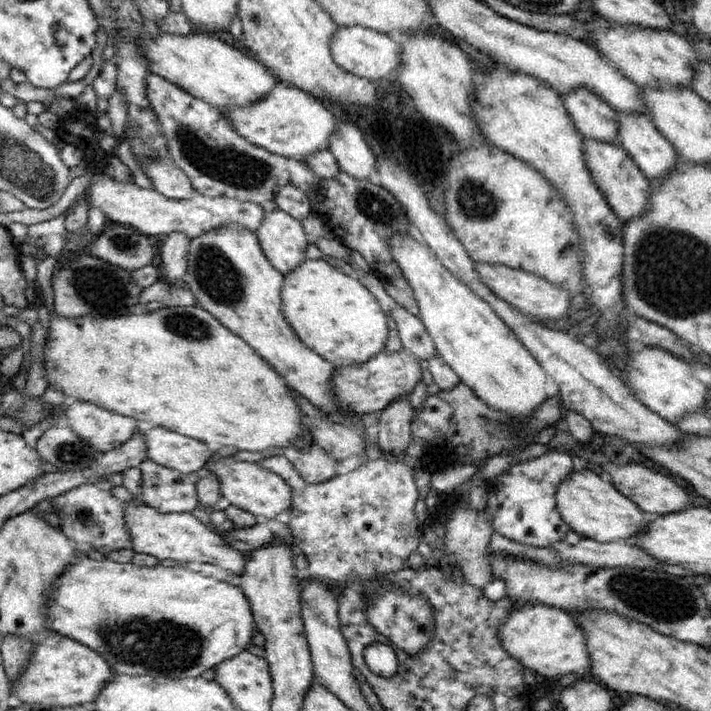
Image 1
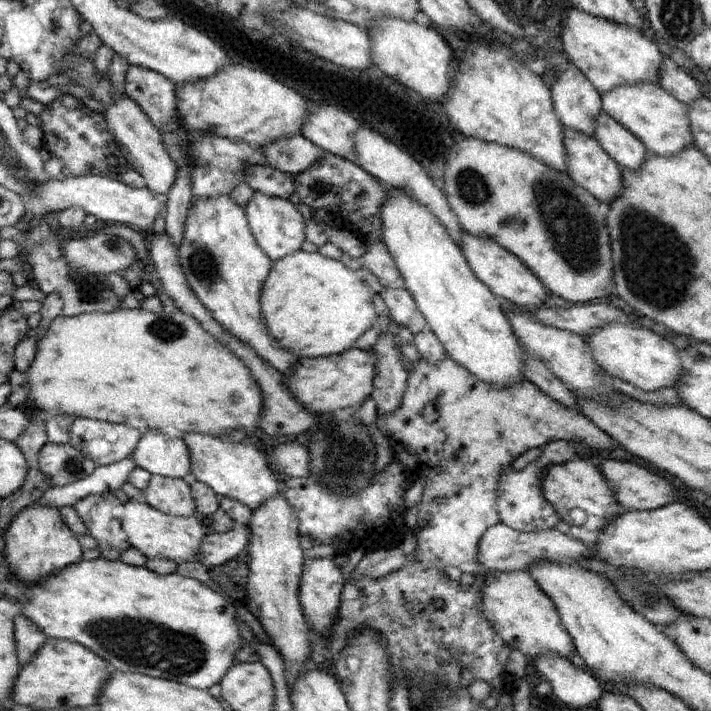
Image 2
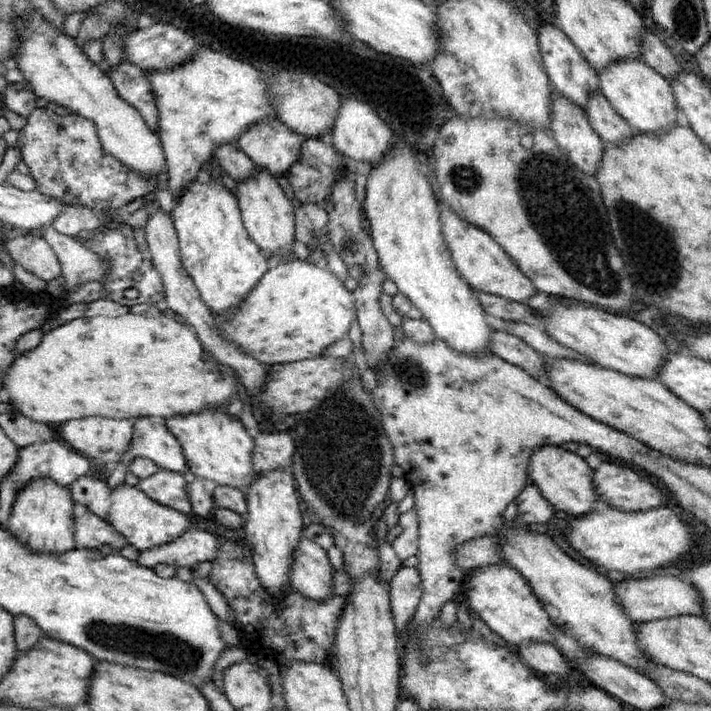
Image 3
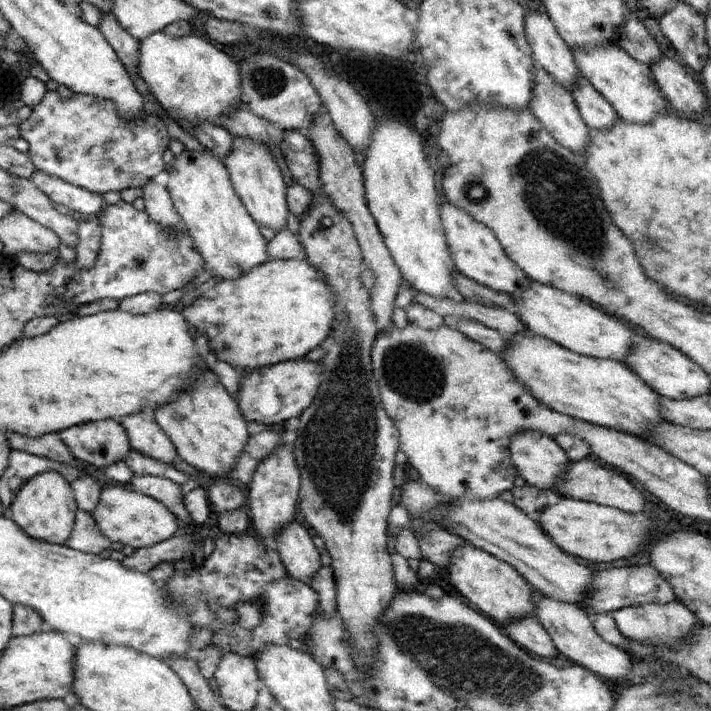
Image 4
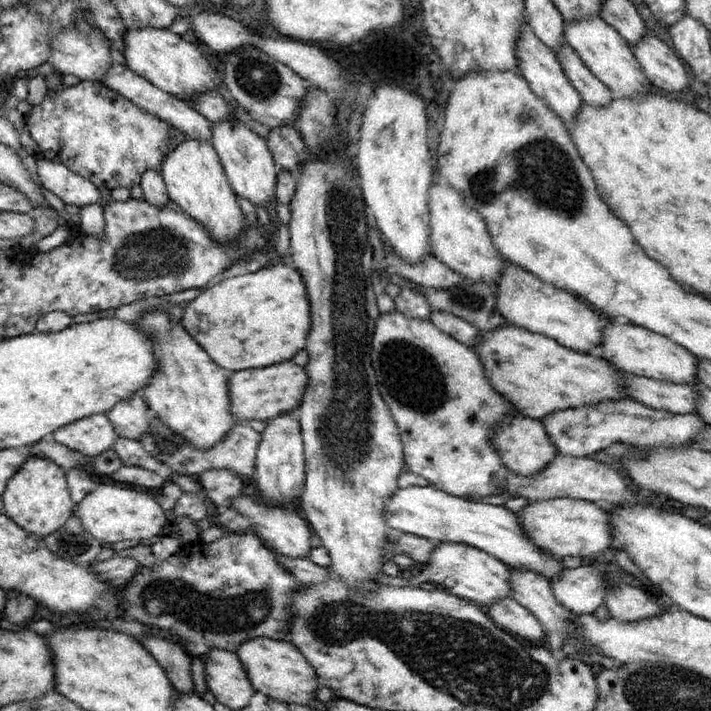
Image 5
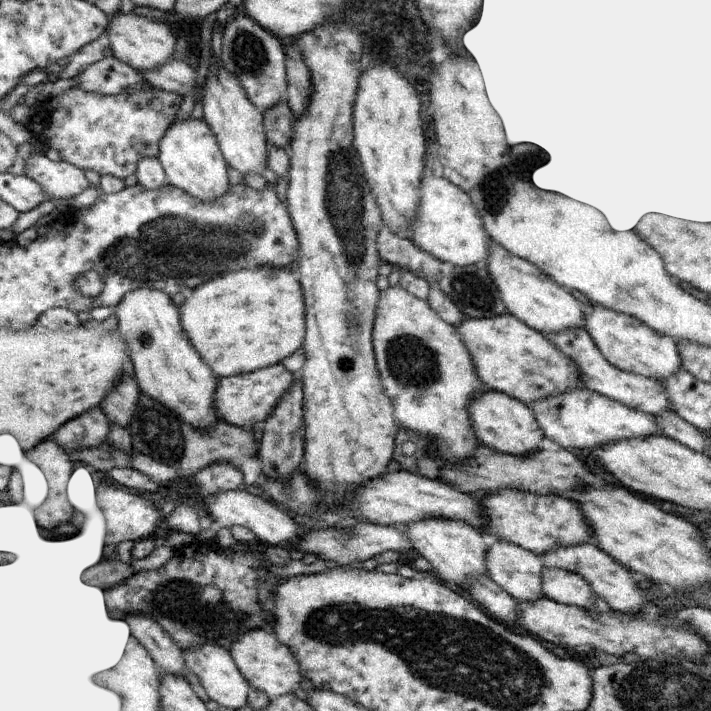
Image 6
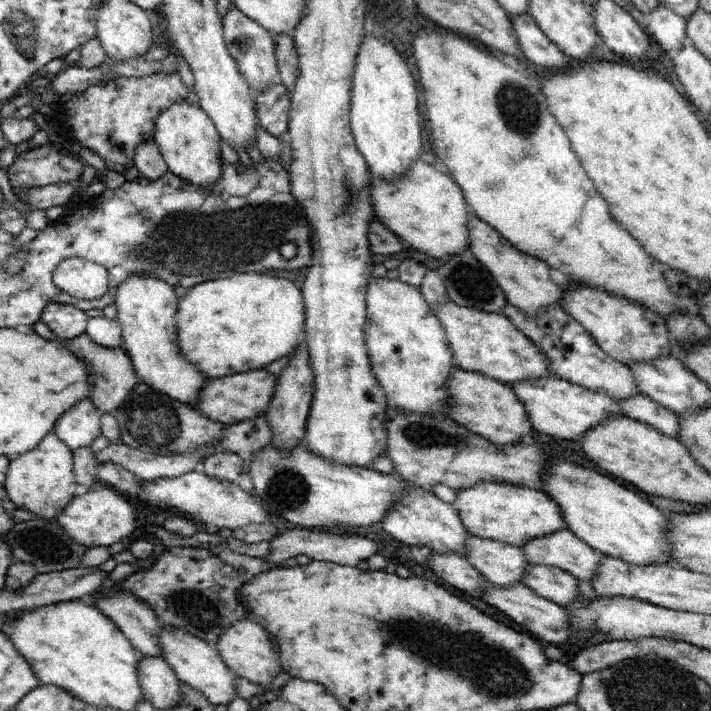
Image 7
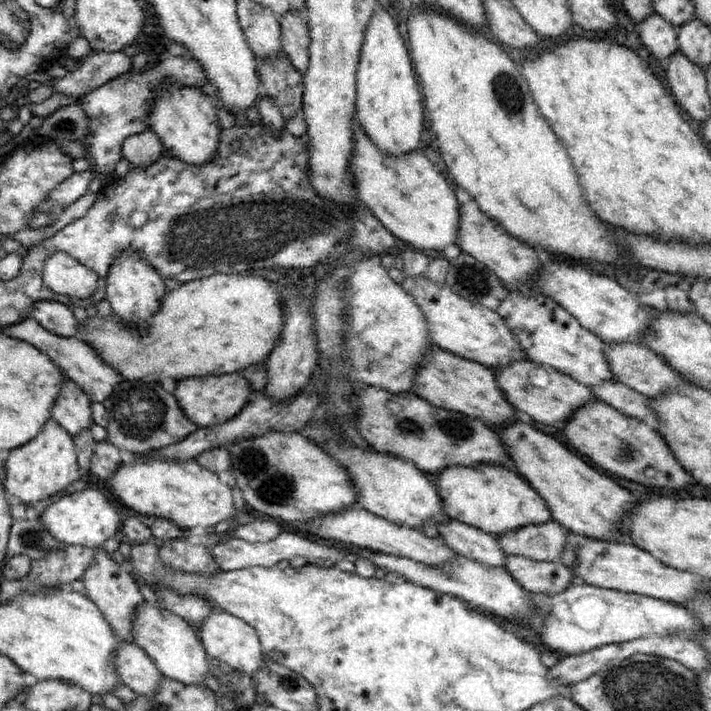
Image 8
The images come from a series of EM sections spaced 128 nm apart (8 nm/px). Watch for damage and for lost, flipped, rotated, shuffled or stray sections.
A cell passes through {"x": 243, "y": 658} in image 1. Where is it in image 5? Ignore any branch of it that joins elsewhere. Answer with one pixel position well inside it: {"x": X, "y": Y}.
{"x": 225, "y": 679}

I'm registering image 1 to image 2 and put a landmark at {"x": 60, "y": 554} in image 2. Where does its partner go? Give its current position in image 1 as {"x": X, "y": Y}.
{"x": 47, "y": 547}

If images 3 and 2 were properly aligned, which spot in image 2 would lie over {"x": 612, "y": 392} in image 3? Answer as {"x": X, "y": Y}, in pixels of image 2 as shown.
{"x": 604, "y": 392}

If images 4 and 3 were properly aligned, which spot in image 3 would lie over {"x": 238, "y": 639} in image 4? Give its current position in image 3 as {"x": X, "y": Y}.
{"x": 243, "y": 642}

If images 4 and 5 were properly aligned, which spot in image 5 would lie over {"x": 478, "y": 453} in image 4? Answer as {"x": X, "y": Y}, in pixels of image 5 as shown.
{"x": 481, "y": 464}

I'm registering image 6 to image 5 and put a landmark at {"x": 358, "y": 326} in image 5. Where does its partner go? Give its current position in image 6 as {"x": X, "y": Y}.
{"x": 362, "y": 321}

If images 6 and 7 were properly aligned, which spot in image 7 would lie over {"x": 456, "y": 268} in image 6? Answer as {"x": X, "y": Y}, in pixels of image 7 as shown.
{"x": 456, "y": 268}

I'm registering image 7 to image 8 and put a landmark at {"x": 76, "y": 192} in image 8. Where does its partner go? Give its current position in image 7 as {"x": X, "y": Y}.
{"x": 88, "y": 187}

